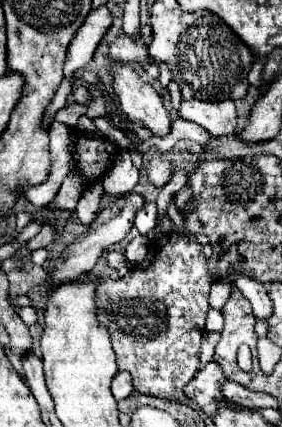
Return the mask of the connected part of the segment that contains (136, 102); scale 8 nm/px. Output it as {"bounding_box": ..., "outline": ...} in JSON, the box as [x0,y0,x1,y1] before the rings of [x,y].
{"bounding_box":[112,63,172,135],"outline":[[[130,63],[126,65],[114,65],[112,67],[112,79],[114,79],[114,91],[116,97],[120,101],[122,111],[126,113],[126,117],[142,127],[146,127],[152,135],[168,135],[170,133],[170,125],[172,125],[172,115],[168,105],[164,103],[164,99],[160,97],[160,93],[148,85],[134,69]]]}

